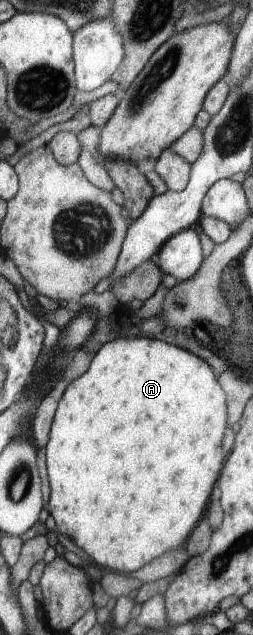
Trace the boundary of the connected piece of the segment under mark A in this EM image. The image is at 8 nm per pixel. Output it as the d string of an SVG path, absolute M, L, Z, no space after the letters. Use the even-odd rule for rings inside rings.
M115 338L105 342L95 353L90 367L77 379L74 379L61 396L53 423L50 438L46 443L45 461L49 469L51 481L50 500L48 502L50 515L57 521L56 532L75 537L77 545L90 555L101 567L109 567L113 571L133 573L147 565L152 559L177 549L185 543L199 519L203 517L209 495L213 491L215 481L220 479L223 471L223 435L227 429L228 407L226 395L218 380L218 374L204 359L167 342L151 338Z

